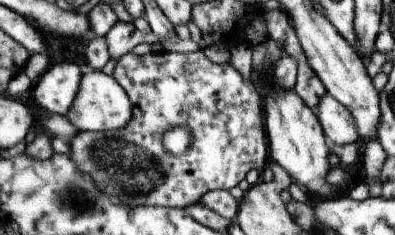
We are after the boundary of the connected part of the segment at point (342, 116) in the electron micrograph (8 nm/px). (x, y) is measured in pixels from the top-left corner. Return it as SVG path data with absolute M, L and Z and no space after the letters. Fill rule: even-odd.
M330 93L325 94L317 106L319 122L326 131L329 142L343 146L343 144L358 144L357 128L353 124L351 114L343 104L339 104Z

